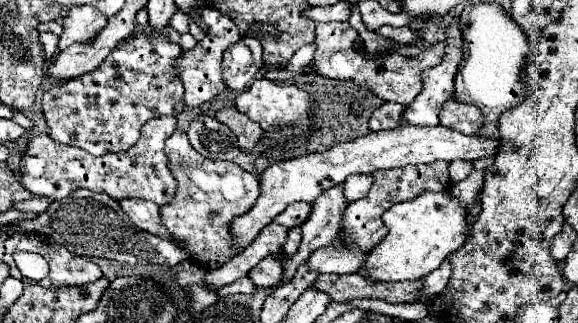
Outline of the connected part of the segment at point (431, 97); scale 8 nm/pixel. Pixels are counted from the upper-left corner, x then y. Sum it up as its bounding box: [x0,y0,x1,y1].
[403,19,463,127]

